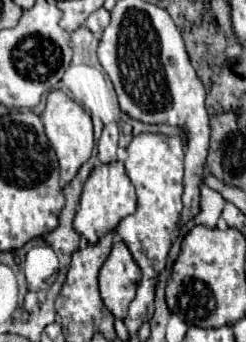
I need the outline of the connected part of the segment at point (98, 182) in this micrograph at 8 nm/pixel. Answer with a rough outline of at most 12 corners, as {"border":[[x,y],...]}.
{"border":[[123,161],[93,167],[73,227],[97,243],[135,211]]}

